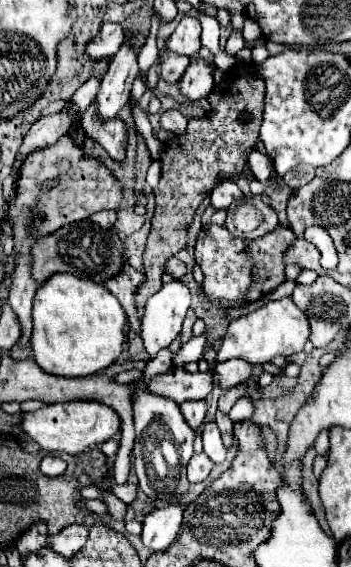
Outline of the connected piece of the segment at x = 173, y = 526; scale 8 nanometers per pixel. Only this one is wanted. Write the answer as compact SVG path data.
M172 503L148 513L144 517L142 543L152 551L164 551L178 535L182 513L184 513L184 503Z

